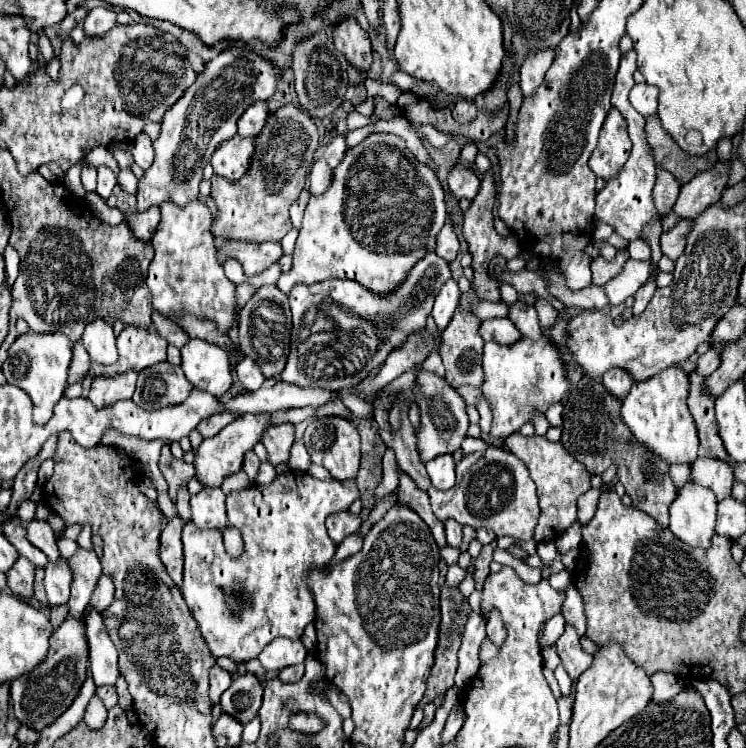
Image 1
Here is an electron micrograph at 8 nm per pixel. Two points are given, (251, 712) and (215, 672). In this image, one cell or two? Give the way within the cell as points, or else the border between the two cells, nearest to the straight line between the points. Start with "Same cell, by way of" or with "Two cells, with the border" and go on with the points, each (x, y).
Two cells, with the border (219, 703), (220, 697), (223, 695), (223, 692), (227, 690), (227, 688), (229, 688), (229, 686), (231, 685), (232, 677)

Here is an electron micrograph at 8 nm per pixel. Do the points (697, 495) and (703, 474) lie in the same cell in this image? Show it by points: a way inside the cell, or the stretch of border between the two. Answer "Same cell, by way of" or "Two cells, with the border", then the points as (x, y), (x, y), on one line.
Two cells, with the border (688, 481), (696, 485), (704, 486), (709, 490), (712, 490), (718, 502)

